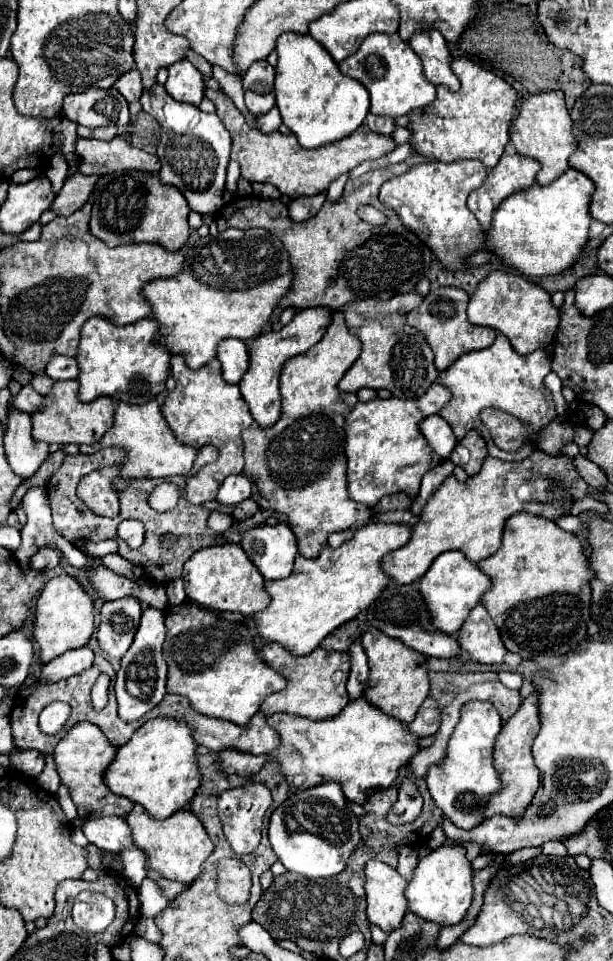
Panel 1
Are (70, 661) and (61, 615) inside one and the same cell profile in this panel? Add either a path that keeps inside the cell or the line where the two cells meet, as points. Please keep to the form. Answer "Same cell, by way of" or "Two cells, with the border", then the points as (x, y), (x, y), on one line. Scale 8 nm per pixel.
Two cells, with the border (43, 666), (48, 664), (53, 658), (62, 656), (69, 650), (88, 646)

